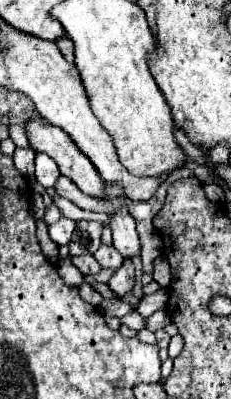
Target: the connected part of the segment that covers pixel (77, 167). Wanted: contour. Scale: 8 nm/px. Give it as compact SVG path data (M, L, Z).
M40 116L30 118L30 120L24 124L24 128L26 128L26 134L28 134L28 140L30 140L32 150L48 154L48 156L58 164L60 172L62 172L64 176L68 176L84 194L94 196L94 198L102 198L102 196L104 196L104 184L102 184L102 178L100 178L98 170L94 168L94 164L90 162L90 158L86 158L86 154L82 154L82 152L78 150L78 146L74 144L74 140L72 140L64 130L48 124L48 122L46 122L44 118L40 118Z

